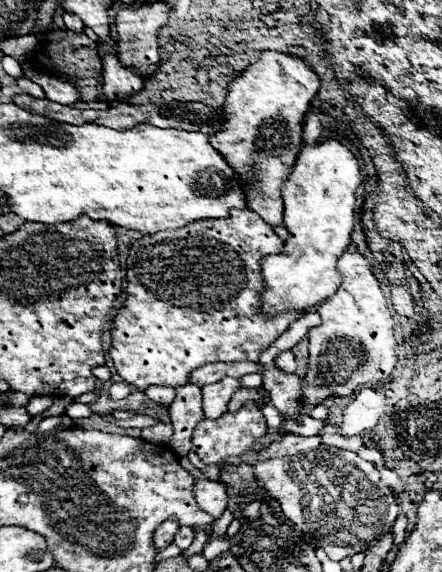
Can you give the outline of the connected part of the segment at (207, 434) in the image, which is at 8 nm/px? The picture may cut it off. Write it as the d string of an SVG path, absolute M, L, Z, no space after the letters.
M247 402L237 412L225 412L217 420L205 418L203 422L199 422L193 432L193 450L199 454L199 458L205 464L219 464L227 456L241 456L247 450L251 450L255 440L263 436L265 430L267 430L267 424L261 410L255 406L255 402Z

